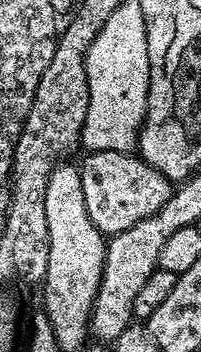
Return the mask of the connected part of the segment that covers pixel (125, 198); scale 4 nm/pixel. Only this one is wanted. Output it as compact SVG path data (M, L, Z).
M96 150L79 166L87 218L104 236L114 236L153 216L171 199L172 183L148 162L131 152Z

